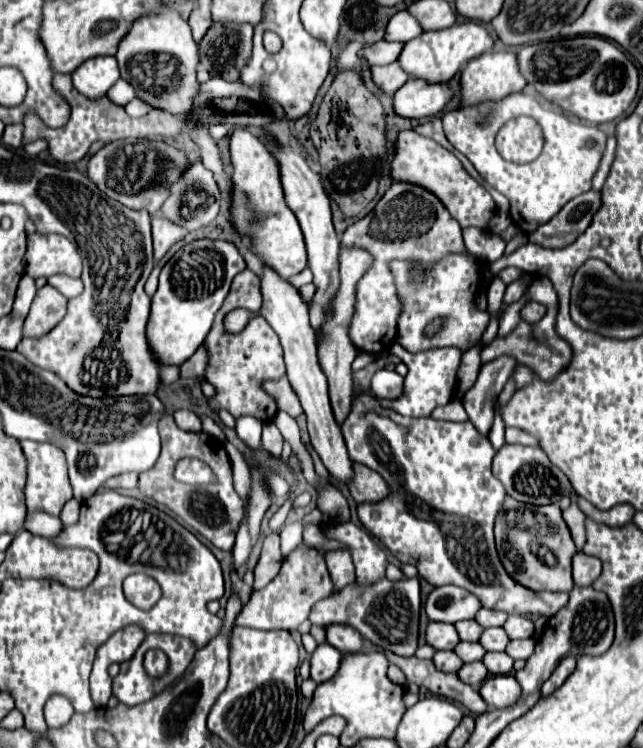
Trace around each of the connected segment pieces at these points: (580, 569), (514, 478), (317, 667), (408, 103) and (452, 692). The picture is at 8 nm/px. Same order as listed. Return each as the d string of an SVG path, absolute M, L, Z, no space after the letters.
M578 551L572 559L572 575L574 575L574 583L578 587L584 587L584 585L592 585L598 575L602 573L602 563L592 557L592 555L586 555L582 551Z
M504 445L492 463L494 477L500 479L506 493L520 503L528 505L550 505L558 503L564 495L570 497L570 481L568 477L550 463L548 455L540 447L524 447L524 445Z
M322 643L316 647L316 651L310 657L310 677L316 683L324 683L328 679L334 677L334 673L340 667L340 659L342 653L338 649L334 649L328 643Z
M410 77L400 91L394 93L392 107L394 113L404 119L422 119L432 117L452 99L448 85L432 85L424 79Z
M380 651L380 653L384 653L390 663L394 663L396 667L400 667L404 671L406 681L422 685L434 695L442 695L446 699L462 703L466 709L470 709L474 713L484 713L488 709L482 695L474 687L462 683L456 673L448 675L444 671L438 671L434 667L434 663L426 661L426 659L418 659L418 657L404 659L404 657L392 655L392 651Z

